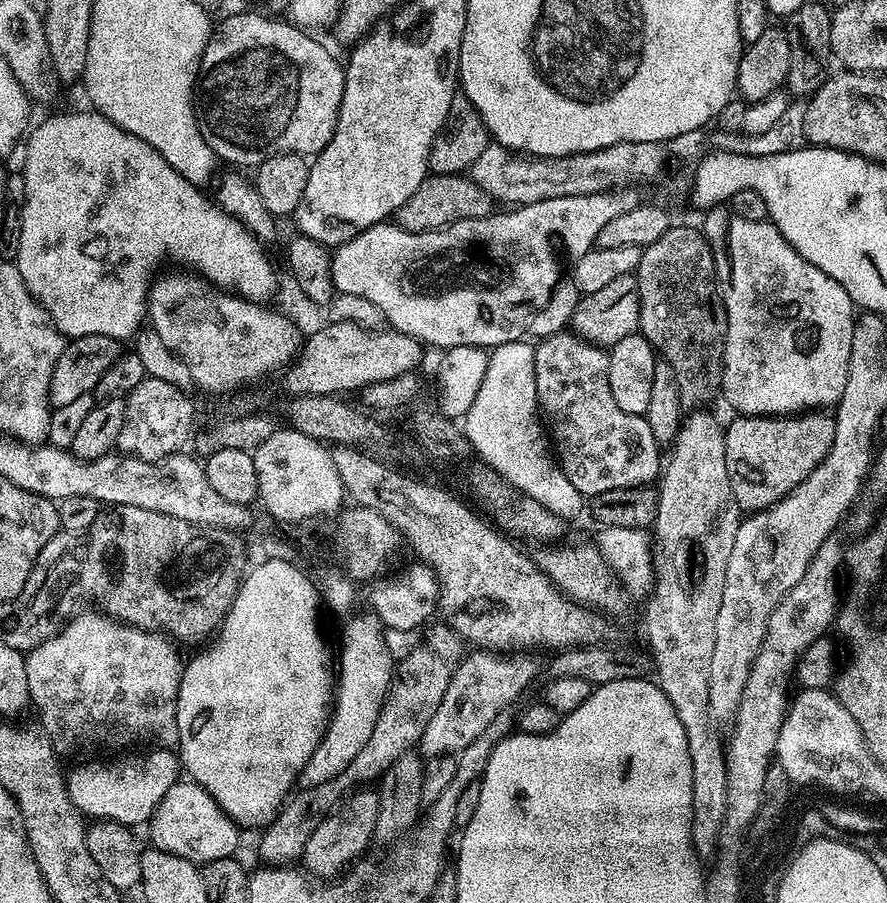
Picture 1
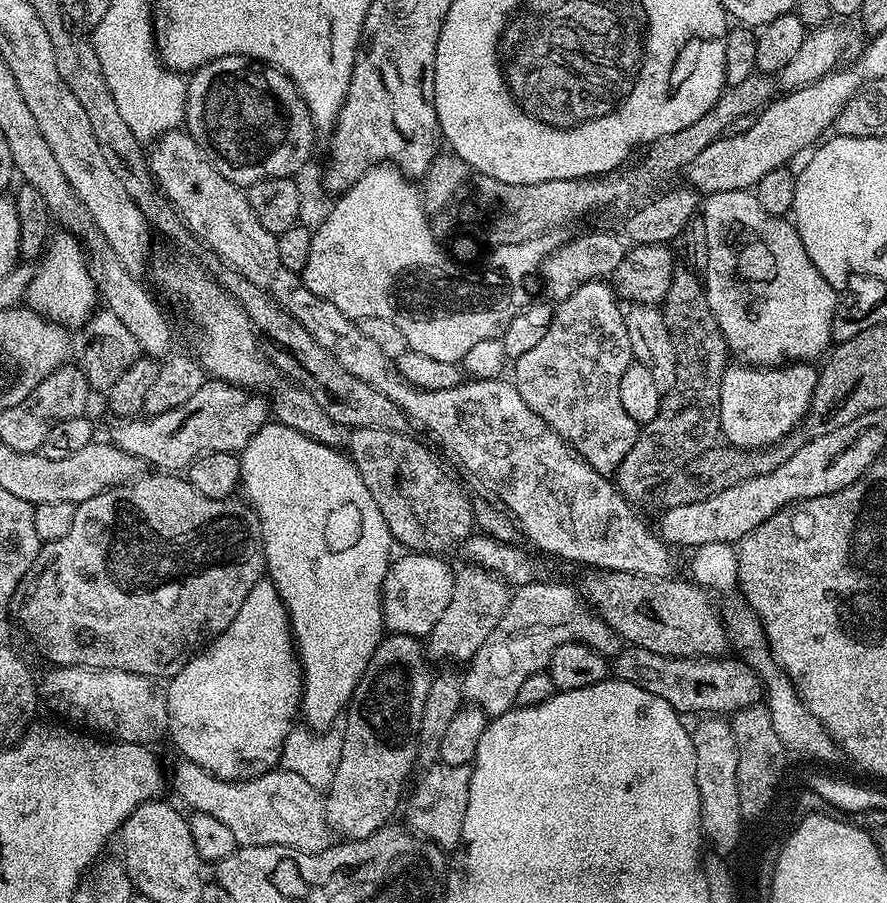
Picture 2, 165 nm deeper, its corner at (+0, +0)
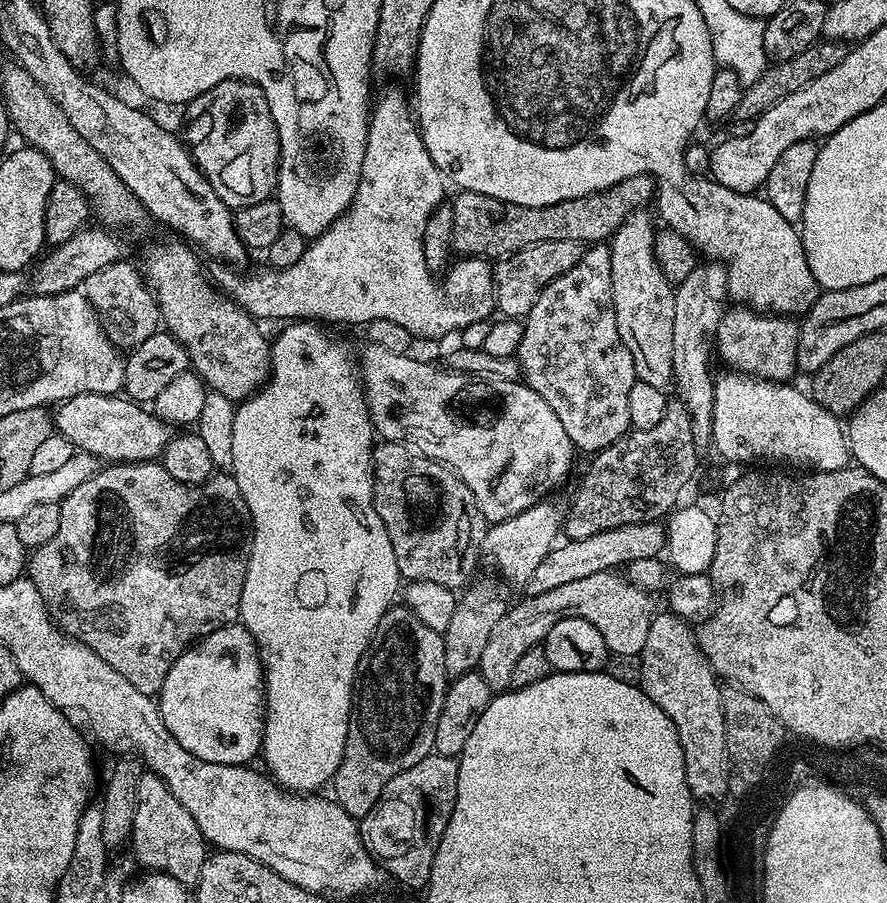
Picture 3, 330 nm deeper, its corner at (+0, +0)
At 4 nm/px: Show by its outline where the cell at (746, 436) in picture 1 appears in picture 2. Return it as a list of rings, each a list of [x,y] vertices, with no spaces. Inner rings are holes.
[[[743,362],[733,363],[722,374],[720,395],[720,431],[723,439],[734,448],[767,448],[804,423],[808,407],[814,398],[814,386],[818,384],[818,368],[812,362],[789,362],[775,368],[758,368]]]

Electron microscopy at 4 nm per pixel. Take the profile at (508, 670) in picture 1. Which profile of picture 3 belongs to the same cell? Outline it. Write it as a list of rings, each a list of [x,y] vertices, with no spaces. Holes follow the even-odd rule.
[[[615,571],[590,574],[590,578],[578,578],[578,582],[566,582],[566,586],[554,586],[554,590],[546,590],[544,594],[528,596],[521,604],[513,603],[494,626],[490,642],[486,642],[486,650],[482,650],[479,674],[492,689],[507,689],[518,658],[522,658],[526,650],[543,645],[554,625],[571,616],[590,622],[590,626],[602,634],[613,657],[639,657],[654,615],[652,599],[643,588],[634,586]]]

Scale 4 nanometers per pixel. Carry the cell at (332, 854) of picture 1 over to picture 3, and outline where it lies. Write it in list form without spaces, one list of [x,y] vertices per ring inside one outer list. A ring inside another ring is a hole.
[[[393,606],[378,622],[370,646],[360,659],[356,681],[352,687],[352,713],[348,719],[348,733],[344,757],[334,777],[337,804],[354,818],[363,818],[378,802],[386,782],[402,770],[410,770],[414,762],[433,755],[438,730],[438,714],[444,695],[448,692],[450,677],[444,668],[444,637],[430,630],[426,622],[417,618],[409,608]]]

